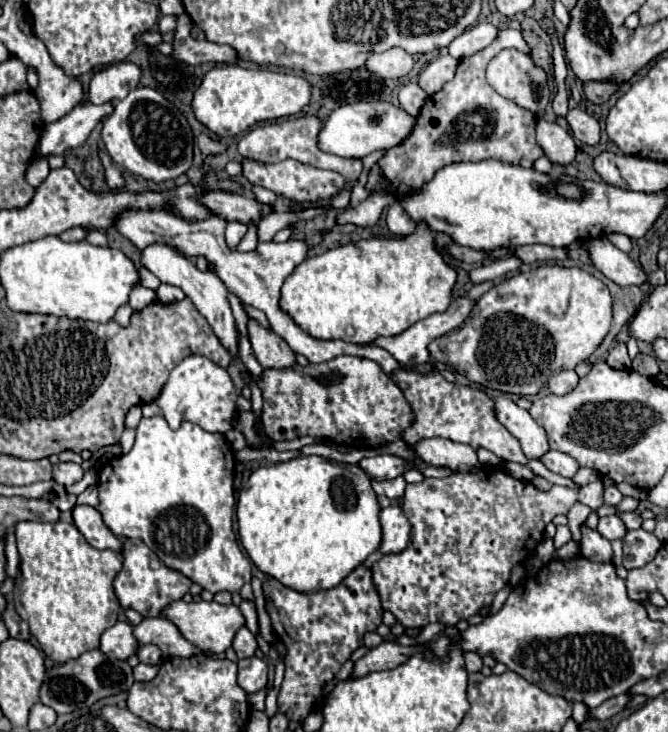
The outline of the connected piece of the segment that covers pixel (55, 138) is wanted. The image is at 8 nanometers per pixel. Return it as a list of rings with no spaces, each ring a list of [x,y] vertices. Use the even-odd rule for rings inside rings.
[[[91,101],[79,103],[71,113],[61,117],[55,123],[49,123],[41,135],[41,141],[37,145],[39,155],[51,155],[51,153],[65,153],[65,149],[79,147],[85,143],[93,127],[113,113],[113,103],[101,103],[95,105]]]

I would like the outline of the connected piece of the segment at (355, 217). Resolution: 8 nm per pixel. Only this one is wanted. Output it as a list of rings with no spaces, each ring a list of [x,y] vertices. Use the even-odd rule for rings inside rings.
[[[371,193],[365,201],[361,201],[359,205],[359,211],[357,209],[347,209],[347,211],[341,211],[337,215],[337,223],[347,223],[347,221],[353,221],[355,225],[373,225],[377,223],[381,211],[385,205],[391,205],[393,203],[393,195],[379,195],[379,193]]]

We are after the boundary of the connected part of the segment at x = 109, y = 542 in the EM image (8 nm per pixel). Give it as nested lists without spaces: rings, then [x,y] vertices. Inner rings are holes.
[[[75,505],[73,507],[73,523],[79,529],[79,533],[87,539],[89,545],[95,549],[111,549],[121,551],[121,539],[117,539],[109,529],[105,529],[105,523],[101,521],[101,515],[95,507],[89,505]]]

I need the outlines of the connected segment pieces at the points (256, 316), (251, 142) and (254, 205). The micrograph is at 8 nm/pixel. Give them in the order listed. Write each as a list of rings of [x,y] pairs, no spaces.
[[[241,303],[241,305],[243,305],[243,311],[247,313],[249,319],[257,321],[257,323],[259,323],[261,327],[265,327],[265,329],[271,329],[271,325],[269,325],[269,321],[267,321],[267,317],[265,317],[265,313],[263,313],[261,309],[255,309],[255,307],[247,305],[247,303]]]
[[[297,117],[297,119],[287,119],[287,121],[279,121],[279,123],[271,123],[271,125],[261,125],[255,127],[251,131],[247,131],[243,135],[243,139],[239,141],[241,145],[241,157],[253,159],[253,161],[261,161],[261,163],[279,163],[285,159],[295,159],[299,163],[307,163],[319,169],[331,169],[341,173],[347,181],[355,181],[361,175],[361,161],[359,159],[343,159],[337,155],[329,155],[323,153],[317,147],[317,135],[321,131],[321,119],[319,117]]]
[[[209,193],[209,197],[205,197],[205,205],[209,205],[215,215],[241,223],[259,221],[273,211],[271,205],[263,205],[257,199],[247,199],[235,193]]]

